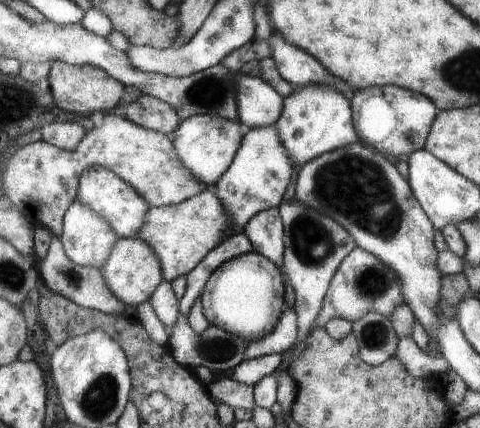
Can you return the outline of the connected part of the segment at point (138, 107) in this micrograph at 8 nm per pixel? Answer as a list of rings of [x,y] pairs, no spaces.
[[[149,95],[139,96],[137,100],[125,104],[124,101],[112,110],[139,126],[173,136],[182,119],[169,103]]]

